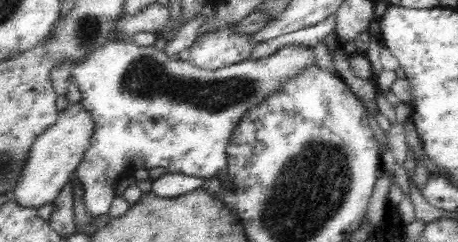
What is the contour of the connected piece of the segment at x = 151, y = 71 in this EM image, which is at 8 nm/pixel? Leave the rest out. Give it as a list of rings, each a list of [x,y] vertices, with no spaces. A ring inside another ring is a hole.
[[[109,40],[104,46],[90,50],[84,58],[73,62],[70,77],[81,92],[81,103],[94,117],[94,134],[90,148],[78,165],[76,174],[84,189],[85,210],[94,218],[108,213],[110,203],[115,197],[111,191],[109,177],[132,172],[139,168],[166,168],[170,174],[184,174],[198,178],[227,178],[227,147],[235,126],[242,120],[242,114],[258,104],[262,104],[286,78],[292,78],[304,68],[317,66],[314,49],[306,45],[288,45],[279,48],[274,54],[258,60],[248,59],[216,70],[206,70],[194,66],[190,59],[172,60],[164,50],[152,46],[138,46],[134,41],[121,42]],[[166,122],[166,133],[162,140],[150,139],[146,124]]]

